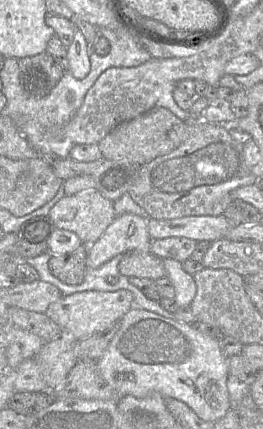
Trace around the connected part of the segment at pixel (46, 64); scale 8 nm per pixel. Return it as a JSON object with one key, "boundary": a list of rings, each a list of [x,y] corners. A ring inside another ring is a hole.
{"boundary":[[[47,51],[19,59],[19,69],[24,91],[35,98],[47,95],[65,73]]]}

